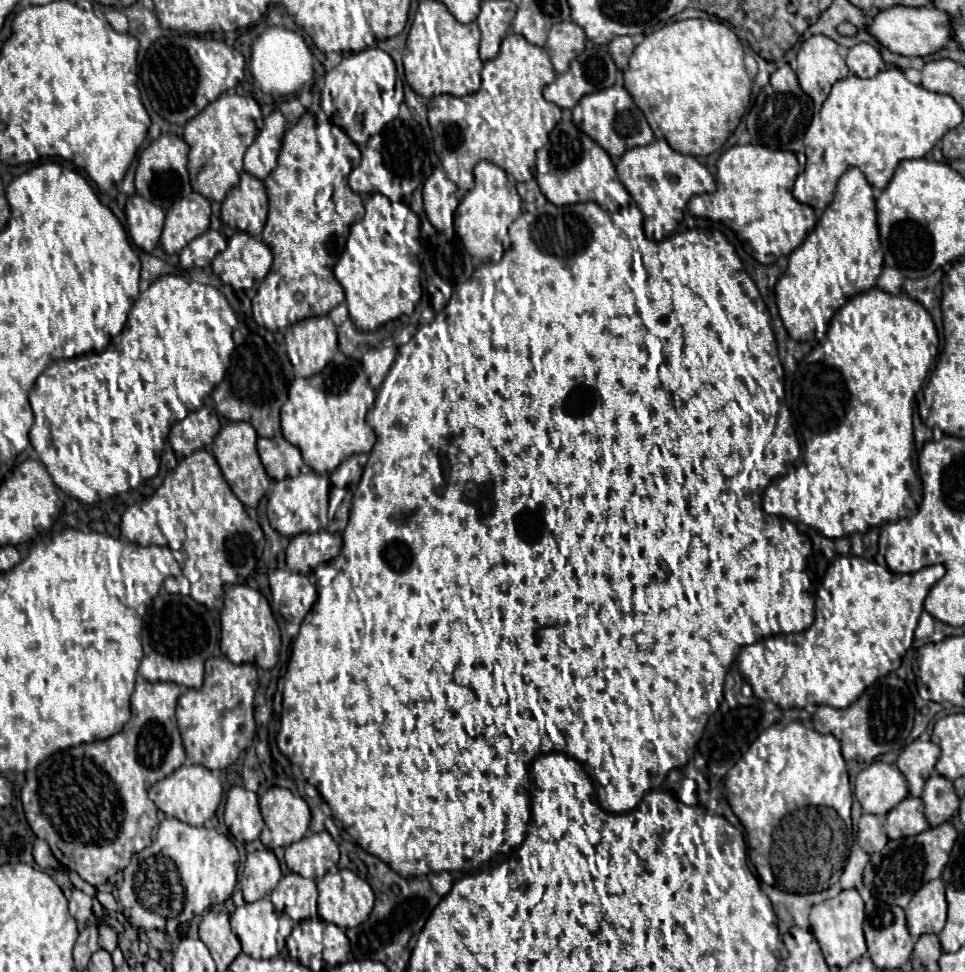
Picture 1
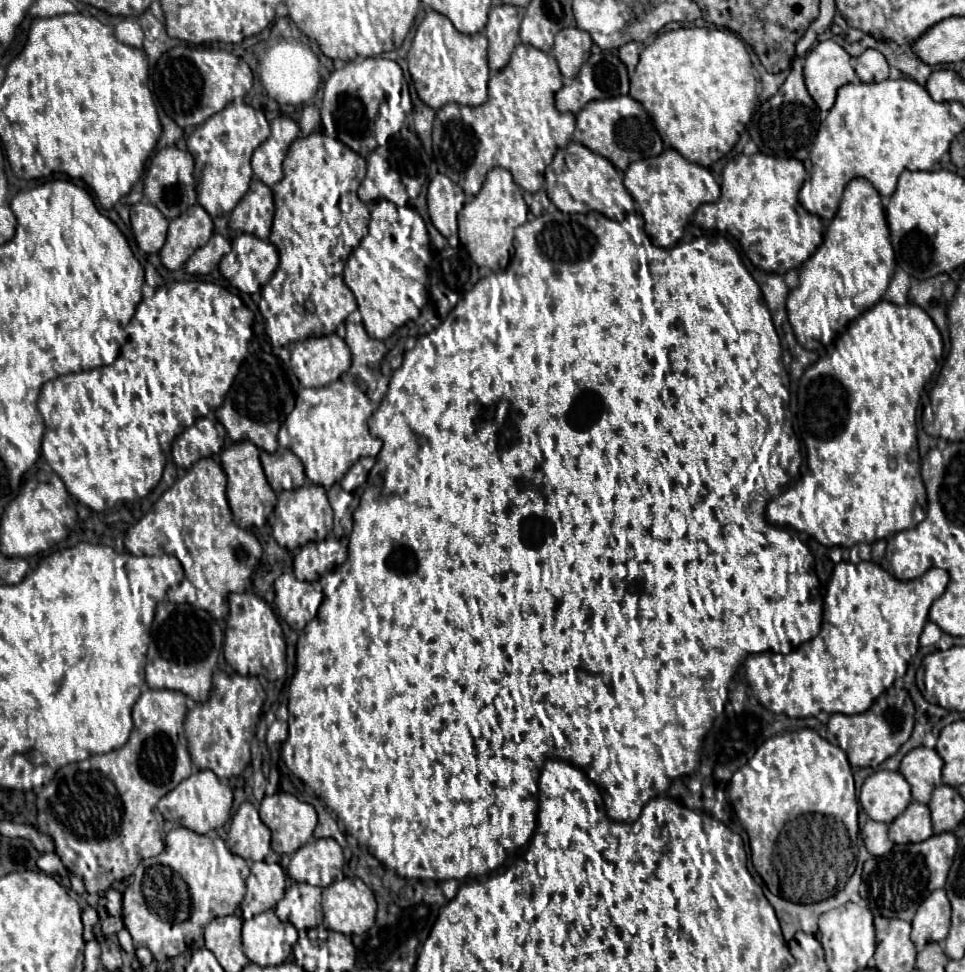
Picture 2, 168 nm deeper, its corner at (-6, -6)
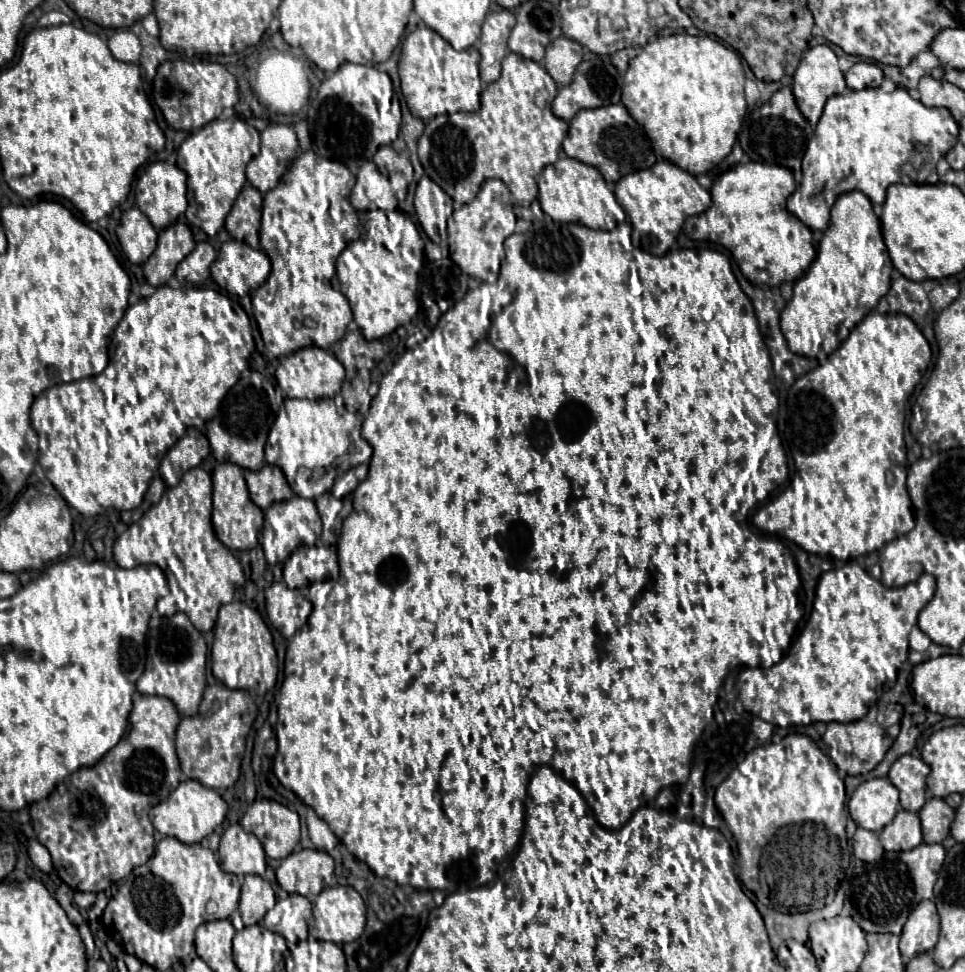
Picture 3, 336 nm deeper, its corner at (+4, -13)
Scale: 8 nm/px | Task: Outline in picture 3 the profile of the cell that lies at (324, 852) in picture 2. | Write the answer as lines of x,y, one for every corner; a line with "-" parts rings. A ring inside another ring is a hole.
299,850
289,854
277,868
277,882
285,892
318,895
324,887
337,886
334,860
321,850

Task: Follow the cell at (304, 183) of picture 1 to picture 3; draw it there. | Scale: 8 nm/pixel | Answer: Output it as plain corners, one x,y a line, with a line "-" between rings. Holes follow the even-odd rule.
303,152
299,158
293,160
293,166
289,166
285,178
281,178
281,182
263,196
259,239
261,250
271,260
271,274
267,282
253,292
251,300
253,318
265,342
265,353
273,354
266,355
268,359
287,356
305,346
329,348
335,340
343,338
345,328
353,318
351,306
347,298
341,294
339,280
335,274
337,256
349,242
357,240
361,234
361,222
357,210
351,206
347,198
353,186
355,186
355,176
349,172
345,164
323,158
317,152
315,154

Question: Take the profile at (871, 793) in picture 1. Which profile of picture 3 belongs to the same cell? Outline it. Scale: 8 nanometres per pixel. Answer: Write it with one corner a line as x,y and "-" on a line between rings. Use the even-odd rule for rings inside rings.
871,778
857,786
849,800
849,814
865,830
883,830
899,810
899,790
889,778

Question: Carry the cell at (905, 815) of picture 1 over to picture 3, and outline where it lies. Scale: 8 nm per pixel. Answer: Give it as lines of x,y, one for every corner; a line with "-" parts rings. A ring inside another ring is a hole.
899,810
893,822
881,830
879,840
887,852
913,850
913,846
919,846
923,842
919,816
915,812

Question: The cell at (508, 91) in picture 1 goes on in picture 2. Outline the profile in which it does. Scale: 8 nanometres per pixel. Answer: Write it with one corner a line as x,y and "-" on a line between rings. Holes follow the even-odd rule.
517,45
509,65
489,79
489,99
479,107
463,107
449,103
437,111
433,123
433,157
437,161
439,173
447,175
451,181
459,183
467,195
481,191
485,175
493,167
503,167
511,171
513,179
529,193
535,193
543,185
545,167
551,163
557,149
565,149
571,141
575,129
573,113
559,113
555,109
555,93
563,87
563,75
557,67
555,57
535,49
533,45

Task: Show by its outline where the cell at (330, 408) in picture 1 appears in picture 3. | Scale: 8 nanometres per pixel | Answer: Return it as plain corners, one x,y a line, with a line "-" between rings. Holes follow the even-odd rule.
287,398
269,432
269,440
265,446
265,460
269,464
279,466
285,472
289,486
293,486
299,496
311,500
329,492
339,472
345,472
357,464
365,464
369,462
369,458
371,458
371,446
367,444
367,440
361,438
361,418
347,408
337,408
333,398
317,398
317,400

